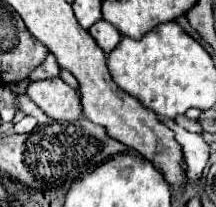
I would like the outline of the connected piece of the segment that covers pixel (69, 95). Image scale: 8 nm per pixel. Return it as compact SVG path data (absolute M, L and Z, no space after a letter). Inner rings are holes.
M61 77L31 83L27 95L51 119L77 121L83 115L79 91L69 87Z

